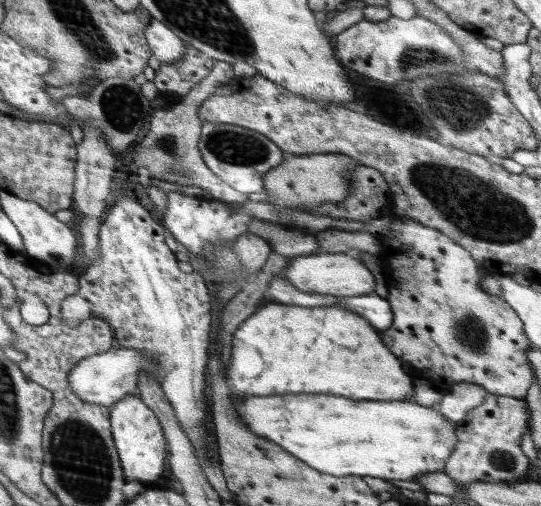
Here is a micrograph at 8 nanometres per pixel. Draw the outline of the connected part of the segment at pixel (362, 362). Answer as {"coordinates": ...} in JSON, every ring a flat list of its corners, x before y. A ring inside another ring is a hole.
{"coordinates":[[272,301,268,305,264,305,259,307,255,313,249,318,246,319,240,326,238,330,234,332,232,338,233,348,231,351,231,358,229,361,229,367,227,368,227,379,230,382,230,389,231,393,234,394,238,399,250,399,255,397,248,397,248,395,260,395,260,397,266,397,266,395,284,395,284,393,332,393,332,395,344,395,344,397,352,397,352,400,407,400,411,401,410,398,412,397,413,393,413,385,414,383,410,379,410,375,402,369,402,364,400,359,396,357,387,347,384,347,384,344,381,340,381,334,377,331,364,317,360,317,360,315,354,315,352,311,344,309,342,306,318,306,318,307,302,307,302,306,295,306,295,305,286,305,286,304,278,304]]}

